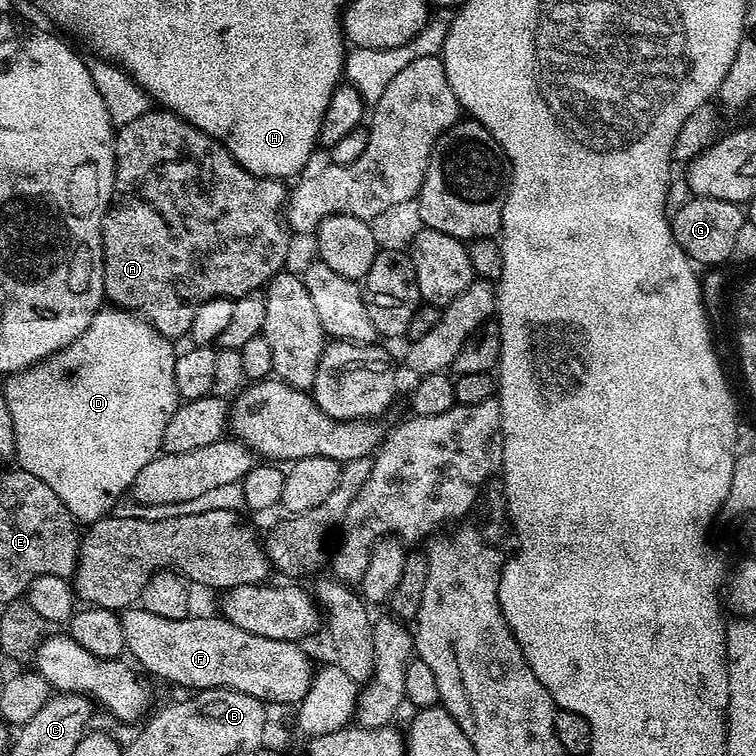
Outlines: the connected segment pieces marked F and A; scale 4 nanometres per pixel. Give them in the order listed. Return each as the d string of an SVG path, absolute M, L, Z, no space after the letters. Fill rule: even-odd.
M139 606L123 609L120 612L120 621L127 655L132 655L131 659L141 669L144 667L150 675L157 676L160 680L169 680L172 684L181 684L184 688L192 688L188 690L233 688L265 702L273 700L276 704L299 705L312 681L314 665L312 666L311 658L300 649L301 645L297 641L258 638L258 634L250 634L234 626L234 622L224 619L219 614L196 615L190 614L181 620L171 620L158 618L158 614L150 614Z
M149 110L146 114L142 114L142 118L134 118L134 122L119 125L115 137L116 201L105 211L104 225L100 231L104 243L104 295L109 305L125 310L138 310L139 315L147 320L150 326L154 326L154 330L158 330L158 334L169 338L177 338L176 336L184 338L190 330L190 322L194 322L194 310L202 306L202 302L219 296L229 298L245 296L248 292L263 289L268 281L277 276L287 265L284 263L288 260L290 229L282 215L289 193L285 181L270 180L266 176L250 174L250 170L241 166L219 140L199 132L195 126L187 124L181 116L175 116L167 110Z

